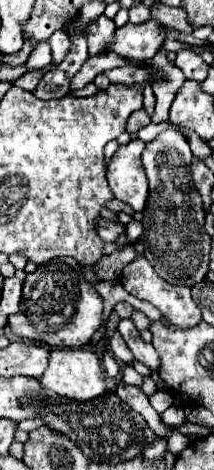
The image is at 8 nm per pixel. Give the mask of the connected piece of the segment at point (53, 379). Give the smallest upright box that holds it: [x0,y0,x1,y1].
[38,347,108,401]

